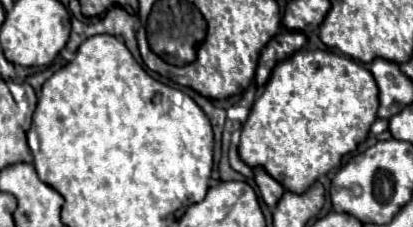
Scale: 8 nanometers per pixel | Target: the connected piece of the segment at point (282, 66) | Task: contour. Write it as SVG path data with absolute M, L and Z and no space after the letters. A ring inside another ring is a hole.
M300 50L286 62L280 62L262 94L256 98L248 120L242 124L238 146L240 160L250 168L262 168L286 190L304 194L320 176L340 166L342 156L354 152L366 140L378 112L378 86L372 72L356 60L332 50Z

